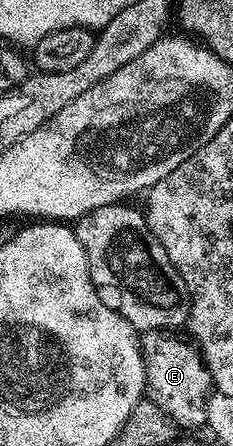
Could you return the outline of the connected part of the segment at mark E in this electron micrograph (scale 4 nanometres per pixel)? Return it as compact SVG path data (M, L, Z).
M171 330L145 332L140 335L139 345L145 364L147 379L146 399L153 403L175 424L176 429L203 428L207 423L207 397L213 391L211 375L198 344L186 335Z

